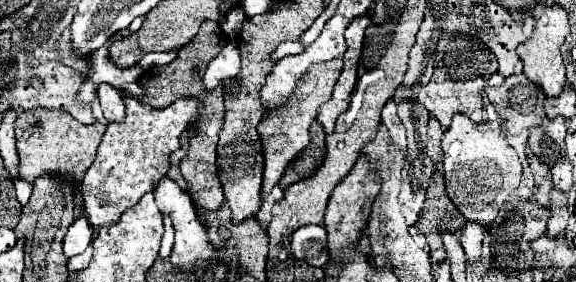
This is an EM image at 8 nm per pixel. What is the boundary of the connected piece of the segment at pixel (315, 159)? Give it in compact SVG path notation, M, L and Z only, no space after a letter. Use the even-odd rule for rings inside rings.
M314 120L312 128L310 128L310 146L306 146L306 150L302 150L302 154L298 154L298 158L294 158L294 162L290 162L290 166L284 170L284 174L278 182L282 190L302 178L312 176L314 170L318 170L318 166L324 162L324 154L326 154L324 138L326 138L326 134L324 134L322 126Z

